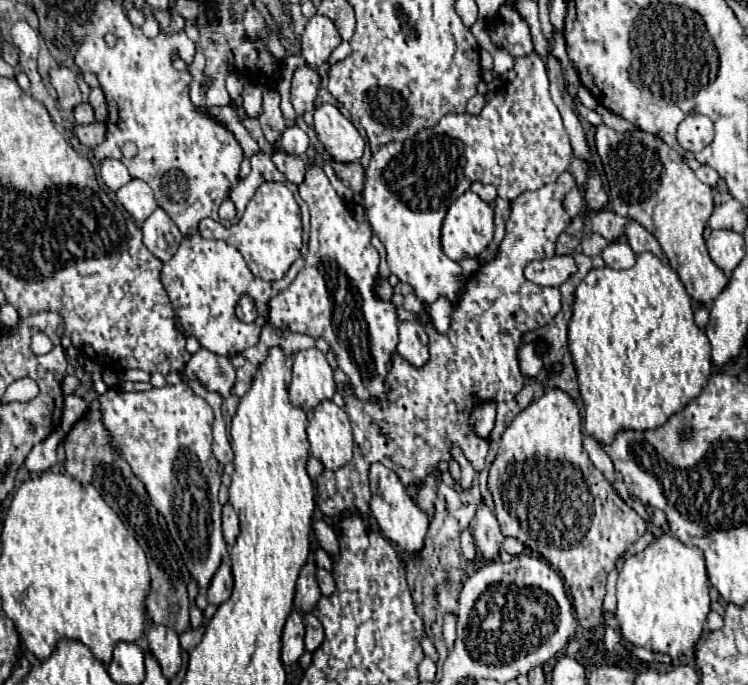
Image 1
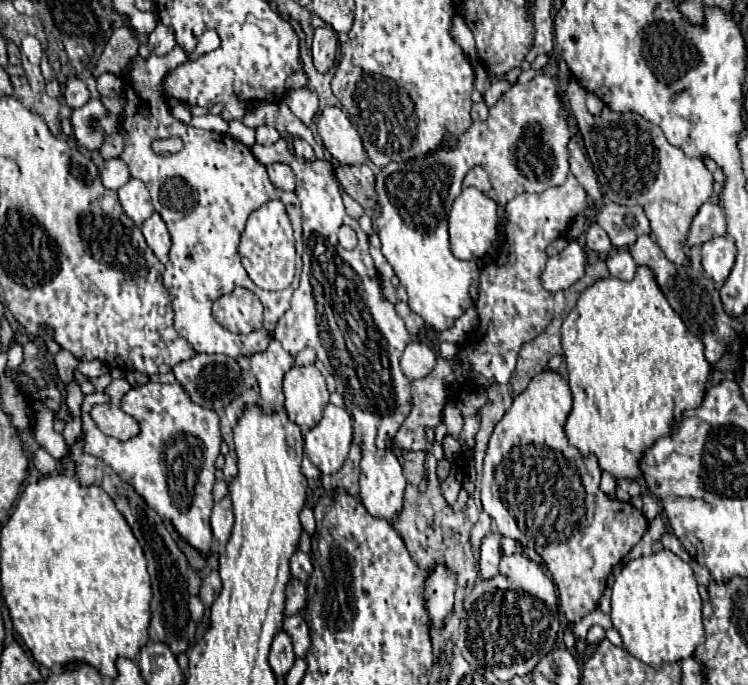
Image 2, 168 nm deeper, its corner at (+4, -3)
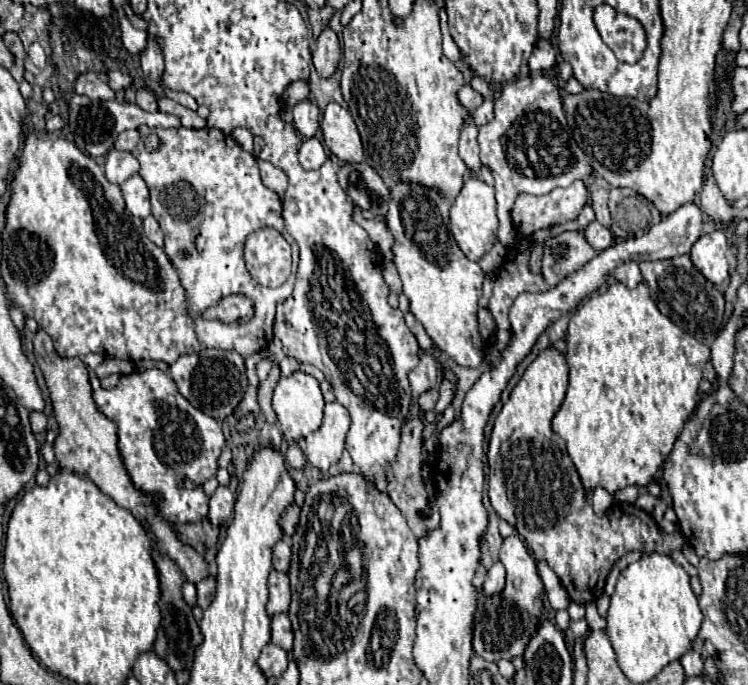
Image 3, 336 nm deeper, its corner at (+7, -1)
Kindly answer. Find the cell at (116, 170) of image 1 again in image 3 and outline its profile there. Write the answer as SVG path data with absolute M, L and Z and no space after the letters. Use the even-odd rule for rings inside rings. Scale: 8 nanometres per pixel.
M115 148L109 150L105 160L105 176L111 184L123 184L137 170L139 170L139 162L131 156L131 152L121 152Z

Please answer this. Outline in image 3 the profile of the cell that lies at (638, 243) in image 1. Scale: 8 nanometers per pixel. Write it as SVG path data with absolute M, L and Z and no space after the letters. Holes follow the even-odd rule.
M689 254L675 256L669 260L657 262L641 262L639 264L645 282L649 284L651 298L655 300L657 308L669 316L679 328L687 330L687 334L697 336L701 342L711 344L719 330L723 328L723 294L693 266ZM695 270L695 276L693 276Z

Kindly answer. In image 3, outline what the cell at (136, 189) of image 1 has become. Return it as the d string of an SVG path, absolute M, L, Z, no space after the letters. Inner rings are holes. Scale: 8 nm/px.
M139 174L131 176L129 180L125 180L121 184L121 192L127 204L127 210L137 216L137 218L147 218L151 214L151 206L149 206L149 190L143 182L143 178Z

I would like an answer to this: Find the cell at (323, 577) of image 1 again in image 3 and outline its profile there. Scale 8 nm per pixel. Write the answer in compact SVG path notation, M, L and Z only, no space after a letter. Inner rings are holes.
M279 540L275 544L275 550L273 550L273 566L275 566L275 570L277 572L287 572L289 566L291 566L291 556L293 556L291 546L287 542Z

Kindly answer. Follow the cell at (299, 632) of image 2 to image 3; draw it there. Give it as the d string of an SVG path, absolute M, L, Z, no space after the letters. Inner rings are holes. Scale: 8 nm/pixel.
M275 614L271 618L271 642L283 646L283 650L293 650L293 628L287 614Z

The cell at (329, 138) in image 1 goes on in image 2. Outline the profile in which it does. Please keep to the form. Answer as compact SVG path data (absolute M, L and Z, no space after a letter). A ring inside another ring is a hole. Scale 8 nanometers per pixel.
M326 108L318 118L318 134L322 136L324 148L340 164L362 164L364 148L360 134L350 124L348 116L340 108Z

